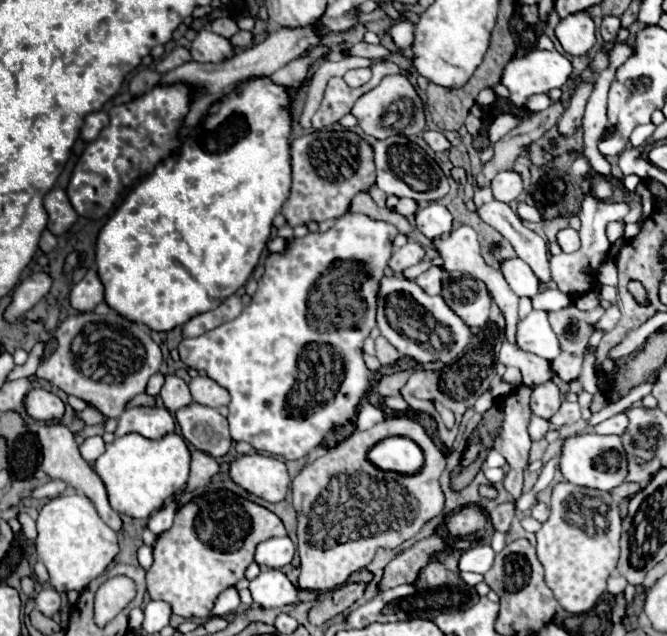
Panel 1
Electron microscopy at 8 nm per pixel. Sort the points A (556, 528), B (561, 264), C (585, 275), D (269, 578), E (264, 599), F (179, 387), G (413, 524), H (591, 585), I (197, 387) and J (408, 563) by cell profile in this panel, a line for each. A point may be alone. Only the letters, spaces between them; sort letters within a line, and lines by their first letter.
A H
B C
D E
F
G
I
J

